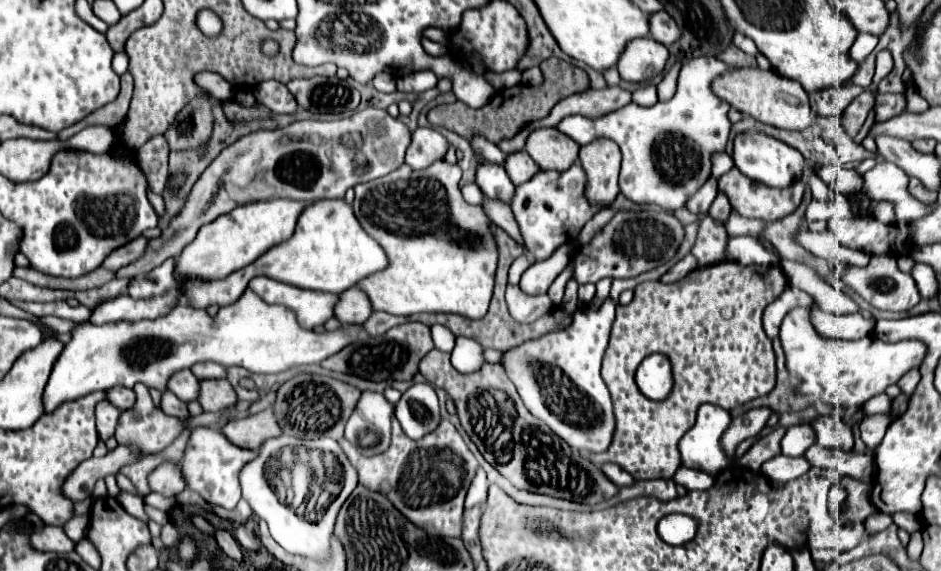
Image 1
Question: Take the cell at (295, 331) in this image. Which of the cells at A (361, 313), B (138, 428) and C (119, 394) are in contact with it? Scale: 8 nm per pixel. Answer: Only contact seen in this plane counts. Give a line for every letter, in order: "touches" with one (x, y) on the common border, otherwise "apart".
A: touches (353, 324)
B: touches (142, 383)
C: touches (121, 386)

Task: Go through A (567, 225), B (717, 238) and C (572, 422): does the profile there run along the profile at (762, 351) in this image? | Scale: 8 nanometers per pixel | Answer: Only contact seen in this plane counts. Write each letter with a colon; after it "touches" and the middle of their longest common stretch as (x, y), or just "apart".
A: apart
B: touches (711, 264)
C: touches (605, 381)

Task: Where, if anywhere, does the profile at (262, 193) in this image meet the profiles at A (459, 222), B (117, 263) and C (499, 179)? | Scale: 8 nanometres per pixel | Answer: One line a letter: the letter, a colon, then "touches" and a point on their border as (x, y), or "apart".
A: touches (378, 176)
B: touches (137, 259)
C: apart

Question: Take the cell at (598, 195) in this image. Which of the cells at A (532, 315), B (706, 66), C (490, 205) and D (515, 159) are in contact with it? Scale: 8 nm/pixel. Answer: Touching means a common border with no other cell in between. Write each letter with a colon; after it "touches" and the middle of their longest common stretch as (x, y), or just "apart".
A: apart
B: touches (620, 153)
C: apart
D: apart

